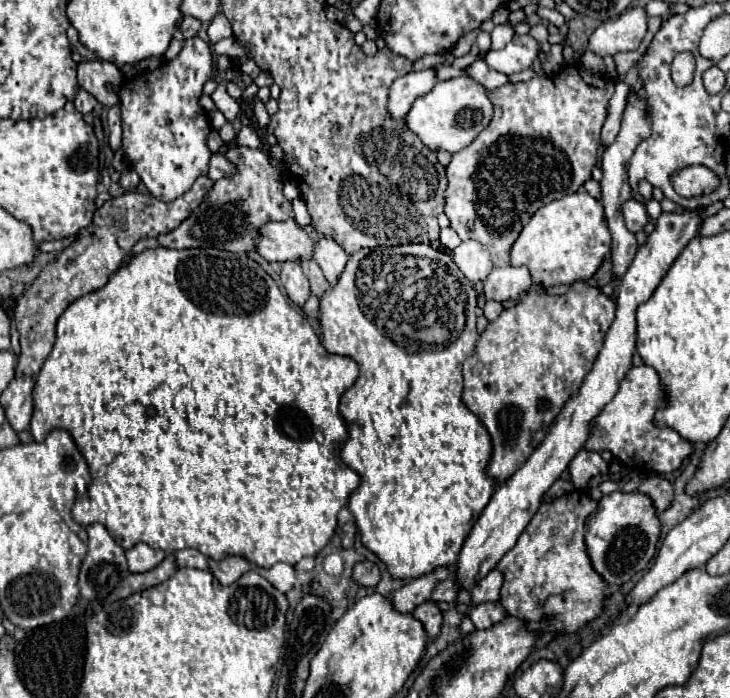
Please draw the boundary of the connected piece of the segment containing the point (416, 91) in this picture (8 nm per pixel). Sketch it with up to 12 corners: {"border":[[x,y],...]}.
{"border":[[434,69],[410,71],[390,87],[388,111],[404,119],[438,83]]}

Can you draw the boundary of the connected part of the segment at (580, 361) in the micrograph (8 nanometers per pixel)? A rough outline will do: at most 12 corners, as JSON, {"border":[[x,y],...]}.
{"border":[[542,285],[490,321],[462,401],[504,483],[590,373],[616,303]]}

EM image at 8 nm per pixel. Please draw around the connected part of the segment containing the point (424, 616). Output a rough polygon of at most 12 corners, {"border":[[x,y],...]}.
{"border":[[436,601],[420,603],[414,617],[430,639],[438,637],[442,611]]}

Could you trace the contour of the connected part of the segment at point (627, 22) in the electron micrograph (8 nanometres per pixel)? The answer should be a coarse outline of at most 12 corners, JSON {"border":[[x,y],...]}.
{"border":[[630,7],[598,25],[588,49],[600,57],[634,51],[646,11]]}

